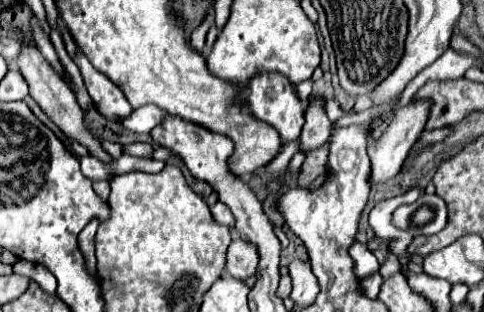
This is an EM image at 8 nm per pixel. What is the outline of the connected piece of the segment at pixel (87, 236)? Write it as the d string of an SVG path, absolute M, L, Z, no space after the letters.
M94 218L78 235L79 248L84 255L88 272L94 278L97 276L94 237L99 224L99 220Z

